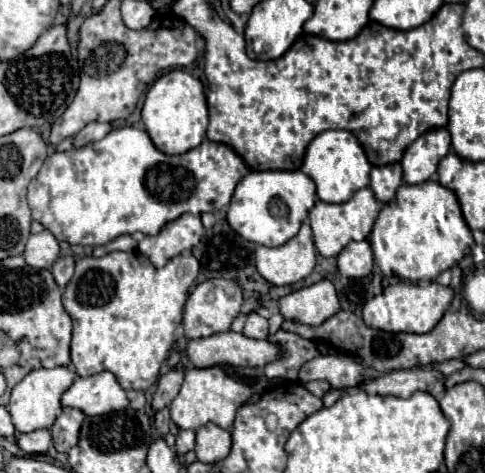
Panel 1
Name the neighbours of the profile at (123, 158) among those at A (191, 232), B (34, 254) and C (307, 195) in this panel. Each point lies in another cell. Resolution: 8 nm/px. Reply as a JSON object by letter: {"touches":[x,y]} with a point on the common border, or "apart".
{"A":{"touches":[170,222]},"B":{"touches":[53,234]},"C":{"touches":[234,189]}}

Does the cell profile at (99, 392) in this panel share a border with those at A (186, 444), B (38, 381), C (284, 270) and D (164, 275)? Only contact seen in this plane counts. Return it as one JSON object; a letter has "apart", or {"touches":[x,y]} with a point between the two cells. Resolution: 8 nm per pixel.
{"A":"apart","B":{"touches":[65,391]},"C":"apart","D":{"touches":[109,372]}}

